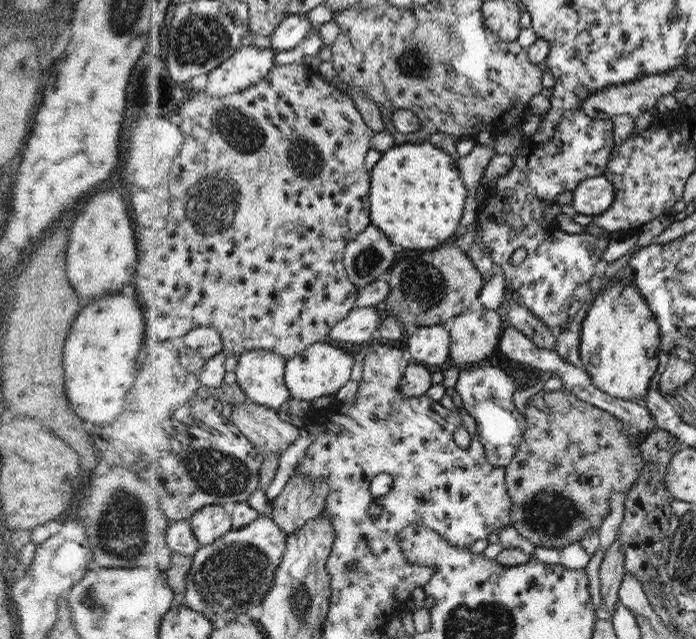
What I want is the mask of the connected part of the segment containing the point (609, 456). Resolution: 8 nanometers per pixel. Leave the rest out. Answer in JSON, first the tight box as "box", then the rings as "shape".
{"box":[505,390,645,548],"shape":[[[570,390],[552,391],[552,394],[554,406],[550,406],[542,395],[530,398],[525,406],[526,429],[517,453],[505,466],[506,483],[507,492],[513,500],[512,526],[520,535],[536,547],[564,548],[580,542],[588,531],[600,528],[602,521],[610,514],[608,500],[611,494],[620,491],[628,494],[635,485],[645,465],[639,449],[644,435],[637,435],[637,447],[633,447],[628,437],[620,431],[619,419],[610,412],[580,400]]]}

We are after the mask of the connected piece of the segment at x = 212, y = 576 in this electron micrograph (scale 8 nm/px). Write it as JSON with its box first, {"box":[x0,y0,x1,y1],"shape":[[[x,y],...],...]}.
{"box":[181,514,287,620],"shape":[[[262,514],[246,528],[234,529],[215,544],[204,546],[195,556],[195,564],[188,576],[187,590],[181,598],[188,607],[212,620],[234,620],[252,612],[264,603],[272,592],[277,573],[287,555],[287,533],[272,514]]]}

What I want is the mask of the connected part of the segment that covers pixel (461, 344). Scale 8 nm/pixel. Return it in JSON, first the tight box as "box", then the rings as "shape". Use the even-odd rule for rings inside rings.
{"box":[450,305,502,371],"shape":[[[482,305],[478,311],[455,316],[450,328],[452,366],[459,371],[488,358],[502,336],[502,318]]]}

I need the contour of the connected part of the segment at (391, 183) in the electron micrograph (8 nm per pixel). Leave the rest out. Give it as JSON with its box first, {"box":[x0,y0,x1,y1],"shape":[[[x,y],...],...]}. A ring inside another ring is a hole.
{"box":[372,142,468,250],"shape":[[[429,142],[396,145],[383,154],[372,173],[372,224],[391,236],[399,249],[433,250],[456,232],[468,192],[447,152]]]}

